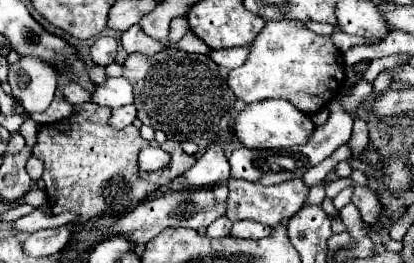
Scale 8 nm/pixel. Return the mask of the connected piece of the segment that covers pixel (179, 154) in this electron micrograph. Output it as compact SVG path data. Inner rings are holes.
M83 103L77 105L73 117L39 127L33 153L45 165L43 181L53 215L71 211L79 217L77 223L87 223L101 215L129 213L149 195L169 189L175 177L195 165L195 155L187 155L179 141L165 141L159 147L171 153L171 163L153 173L141 173L137 169L137 155L143 147L149 147L151 141L145 141L135 125L125 129L111 127L109 117L109 107Z

